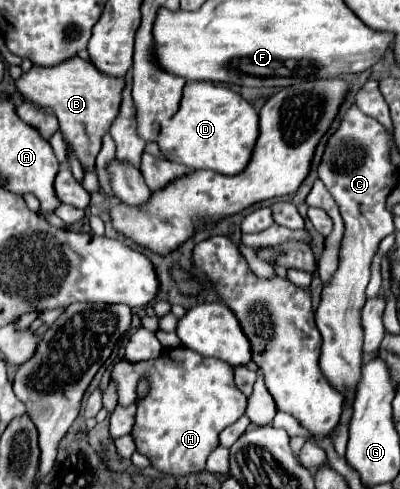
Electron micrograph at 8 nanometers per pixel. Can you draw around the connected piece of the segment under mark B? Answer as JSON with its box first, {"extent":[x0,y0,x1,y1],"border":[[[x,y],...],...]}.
{"extent":[16,57,126,169],"border":[[[72,57],[72,61],[64,61],[52,69],[32,67],[16,81],[16,87],[28,101],[36,105],[52,105],[60,131],[70,143],[70,151],[80,159],[84,169],[94,169],[94,159],[102,147],[102,137],[108,133],[120,111],[126,81],[120,77],[108,77],[90,61]]]}

